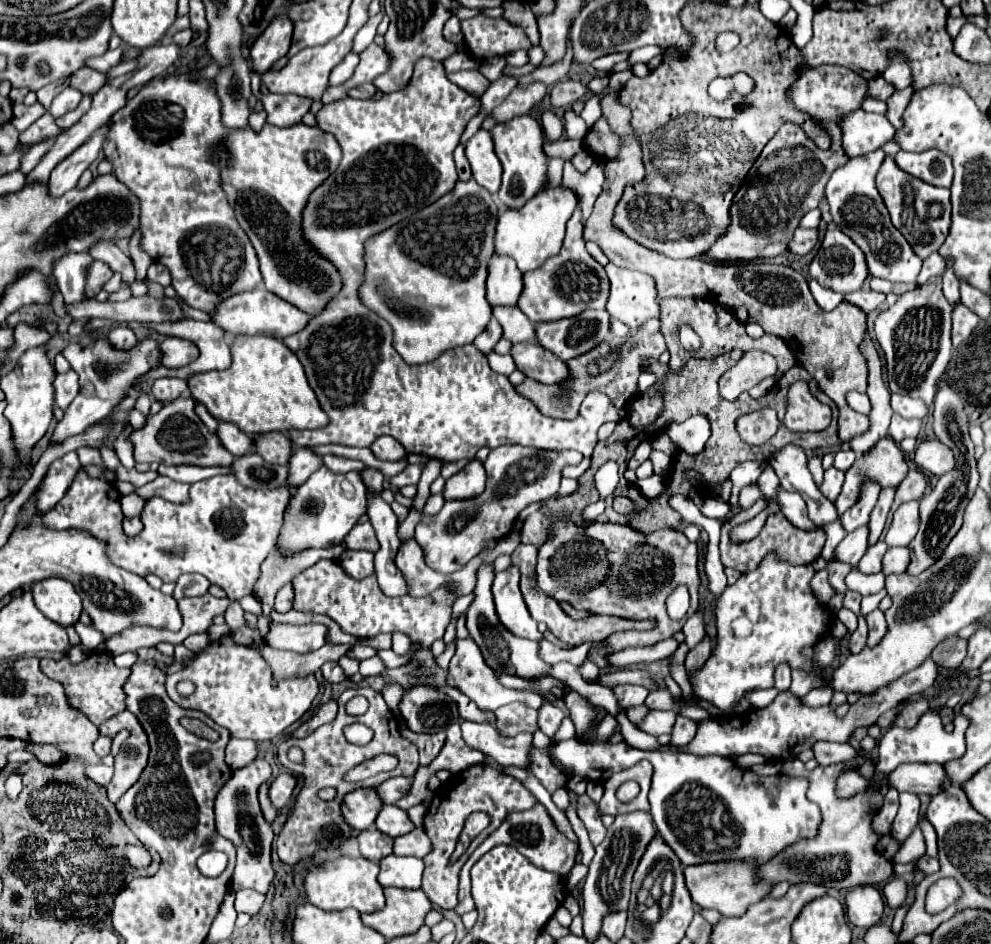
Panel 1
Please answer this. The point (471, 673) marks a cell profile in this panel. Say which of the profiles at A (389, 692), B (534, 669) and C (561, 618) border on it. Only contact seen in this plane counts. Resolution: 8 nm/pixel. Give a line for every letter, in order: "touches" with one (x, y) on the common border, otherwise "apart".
A: apart
B: touches (483, 655)
C: apart

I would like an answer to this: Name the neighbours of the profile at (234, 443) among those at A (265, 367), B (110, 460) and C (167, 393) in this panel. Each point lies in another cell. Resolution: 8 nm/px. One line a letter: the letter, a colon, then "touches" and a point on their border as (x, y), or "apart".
A: touches (236, 425)
B: apart
C: apart

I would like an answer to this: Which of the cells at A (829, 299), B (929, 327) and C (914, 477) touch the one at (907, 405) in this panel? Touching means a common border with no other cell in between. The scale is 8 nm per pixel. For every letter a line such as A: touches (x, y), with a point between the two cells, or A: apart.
A: apart
B: touches (912, 396)
C: apart

